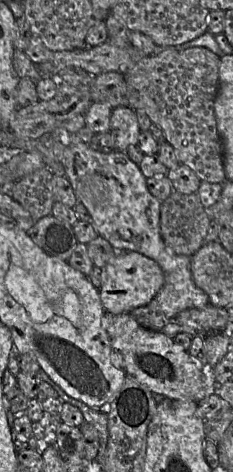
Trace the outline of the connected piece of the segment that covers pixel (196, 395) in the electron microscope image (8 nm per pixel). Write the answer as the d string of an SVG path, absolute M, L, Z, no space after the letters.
M106 311L103 328L107 330L112 346L122 354L126 374L133 376L152 393L162 394L172 400L191 400L198 405L215 393L213 386L206 388L203 364L161 331L153 332L143 328L128 313L112 315Z

